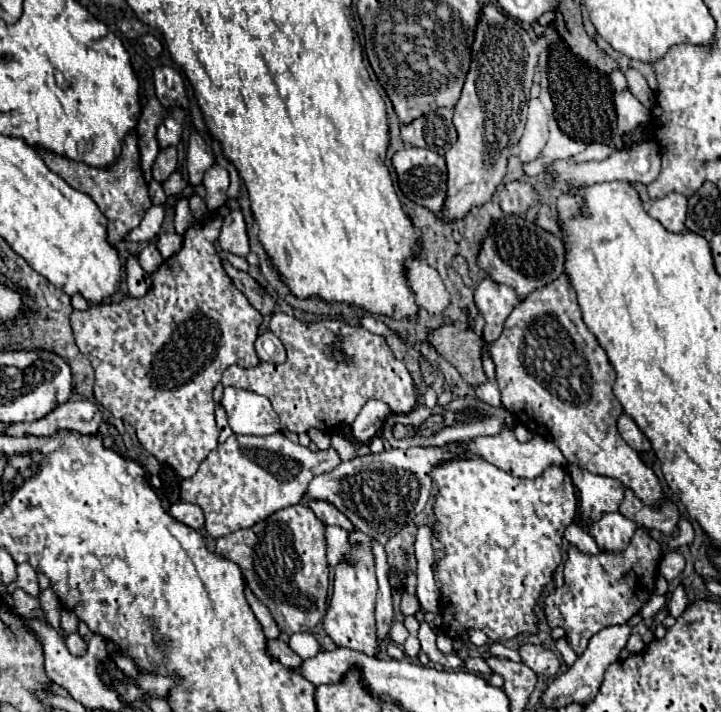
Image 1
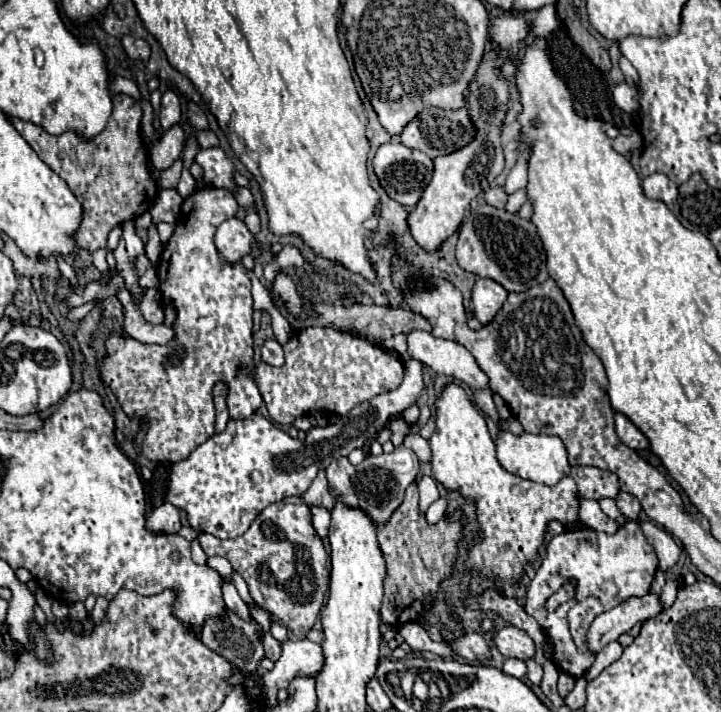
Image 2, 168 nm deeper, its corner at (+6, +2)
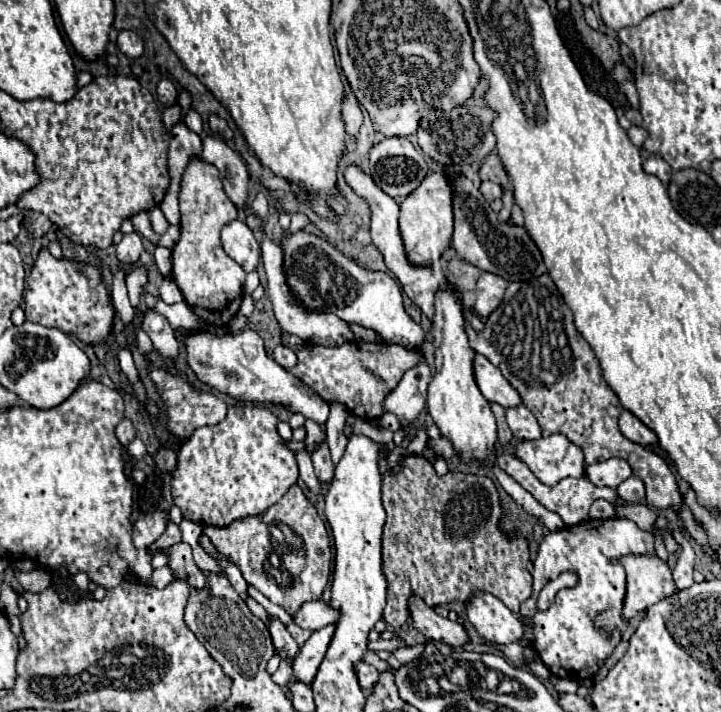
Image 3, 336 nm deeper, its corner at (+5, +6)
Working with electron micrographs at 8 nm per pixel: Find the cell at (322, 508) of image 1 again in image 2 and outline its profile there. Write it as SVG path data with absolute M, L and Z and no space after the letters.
M320 470L318 476L312 480L310 488L306 490L306 494L302 496L304 502L308 506L324 506L326 510L332 510L334 508L334 496L330 492L330 486L328 486L328 480L326 480L326 472Z

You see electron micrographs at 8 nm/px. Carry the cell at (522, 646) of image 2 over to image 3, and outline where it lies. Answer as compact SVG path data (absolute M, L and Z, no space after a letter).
M475 592L473 600L465 604L467 620L477 628L477 632L495 644L519 642L525 634L521 620L495 596Z

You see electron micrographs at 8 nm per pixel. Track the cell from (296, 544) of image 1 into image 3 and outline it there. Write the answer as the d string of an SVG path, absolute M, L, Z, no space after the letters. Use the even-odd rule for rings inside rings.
M291 486L287 494L263 514L233 522L231 526L203 526L217 552L225 554L241 570L247 584L257 588L273 604L279 604L291 616L305 602L321 600L331 576L331 542L323 520L315 506L305 498L299 486ZM271 558L279 558L279 566L269 566Z

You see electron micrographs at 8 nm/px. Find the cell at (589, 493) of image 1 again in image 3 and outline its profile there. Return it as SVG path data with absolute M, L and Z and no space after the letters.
M609 458L605 462L597 462L585 468L585 476L595 486L617 488L623 480L631 476L631 466L621 458Z

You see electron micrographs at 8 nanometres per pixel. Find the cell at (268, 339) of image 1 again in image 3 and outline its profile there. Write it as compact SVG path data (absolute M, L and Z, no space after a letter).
M279 344L279 346L273 350L273 360L275 360L277 364L281 364L283 368L291 368L291 366L295 366L295 362L297 362L295 352L293 352L291 348L283 346L283 344Z

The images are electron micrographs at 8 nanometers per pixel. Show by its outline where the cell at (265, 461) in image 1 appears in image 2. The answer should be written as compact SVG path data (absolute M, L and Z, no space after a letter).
M408 360L404 380L396 390L362 402L334 424L310 428L304 442L290 438L258 412L244 420L228 420L224 432L210 436L188 458L172 466L166 500L184 512L196 532L208 532L216 538L236 538L250 528L268 504L286 496L302 496L318 470L340 456L348 456L356 448L364 448L390 418L400 416L416 404L422 390L422 362Z

